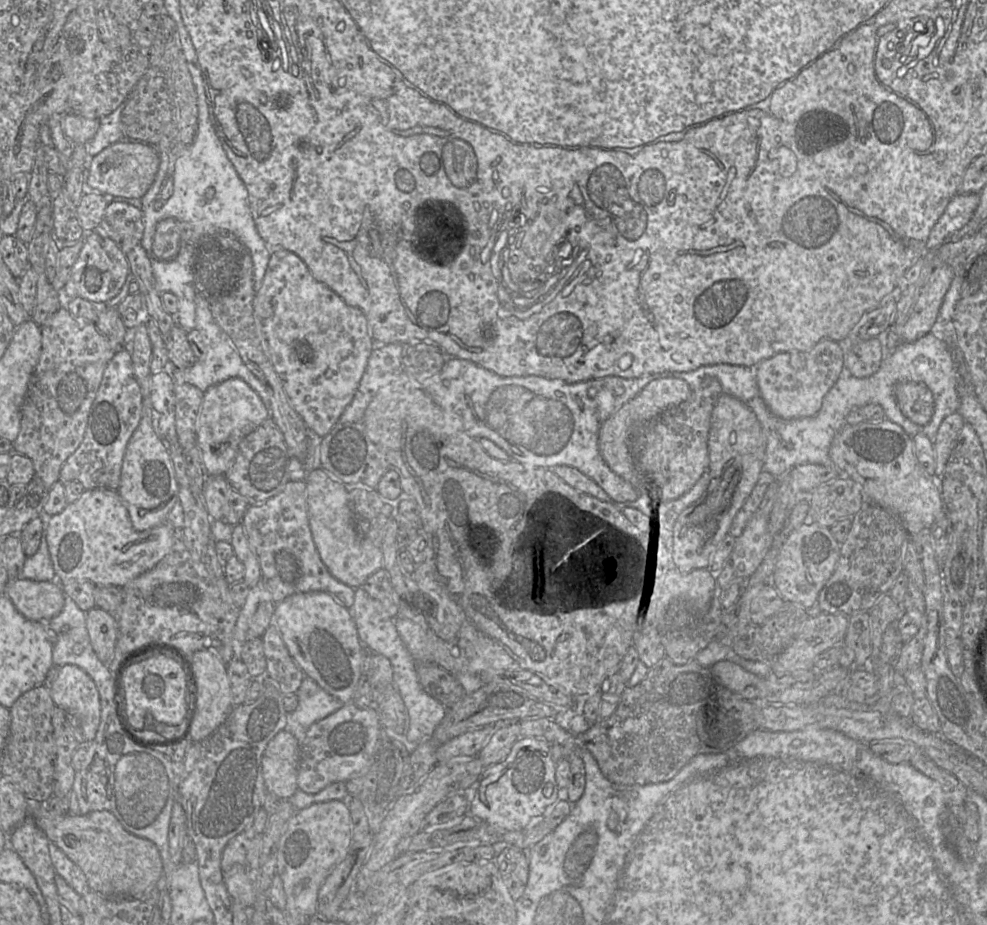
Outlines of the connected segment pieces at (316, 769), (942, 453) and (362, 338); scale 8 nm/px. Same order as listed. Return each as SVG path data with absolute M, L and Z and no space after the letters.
M352 702L312 724L300 745L298 789L317 794L334 782L346 782L370 766L376 751L380 722L375 709L360 709Z
M958 412L948 415L941 422L936 436L932 441L936 461L935 477L943 473L947 460L955 446L958 434L963 428L964 422L964 419Z
M272 250L269 263L262 282L258 285L253 300L254 317L263 332L263 350L270 359L277 375L281 379L283 388L295 412L303 419L308 429L318 438L325 437L339 422L347 406L352 402L359 387L362 376L366 370L368 359L377 344L371 337L367 319L364 313L348 305L334 291L323 283L317 281L310 273L308 267L296 254L287 250Z

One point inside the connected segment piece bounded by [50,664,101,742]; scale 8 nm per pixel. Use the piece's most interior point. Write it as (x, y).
(73, 690)

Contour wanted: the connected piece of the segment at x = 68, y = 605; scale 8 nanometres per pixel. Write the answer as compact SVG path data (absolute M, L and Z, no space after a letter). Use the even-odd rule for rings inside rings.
M64 595L65 602L62 611L48 621L50 628L59 633L59 636L76 637L76 643L91 647L91 641L86 627L86 613L68 596ZM68 625L68 632L63 632L62 627Z

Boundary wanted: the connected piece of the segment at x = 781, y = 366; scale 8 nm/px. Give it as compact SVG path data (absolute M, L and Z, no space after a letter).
M824 339L808 351L785 352L760 362L754 368L760 395L770 411L786 420L815 416L821 409L823 399L843 373L844 349L838 342Z

